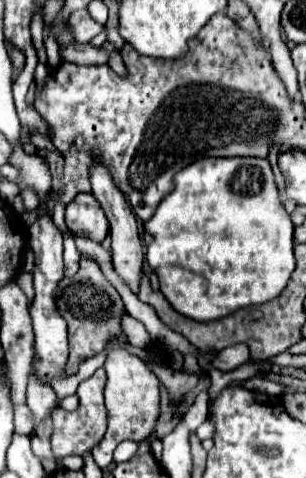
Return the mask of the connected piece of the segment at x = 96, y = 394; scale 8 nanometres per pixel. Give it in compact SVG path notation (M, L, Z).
M103 367L98 368L90 378L86 378L84 382L80 382L78 386L78 398L80 404L76 410L68 412L68 410L56 410L52 414L52 436L50 436L50 446L52 446L52 454L54 460L60 462L66 456L72 454L84 454L88 450L92 450L104 436L106 432L106 407L104 404L104 388L106 384L106 372Z

